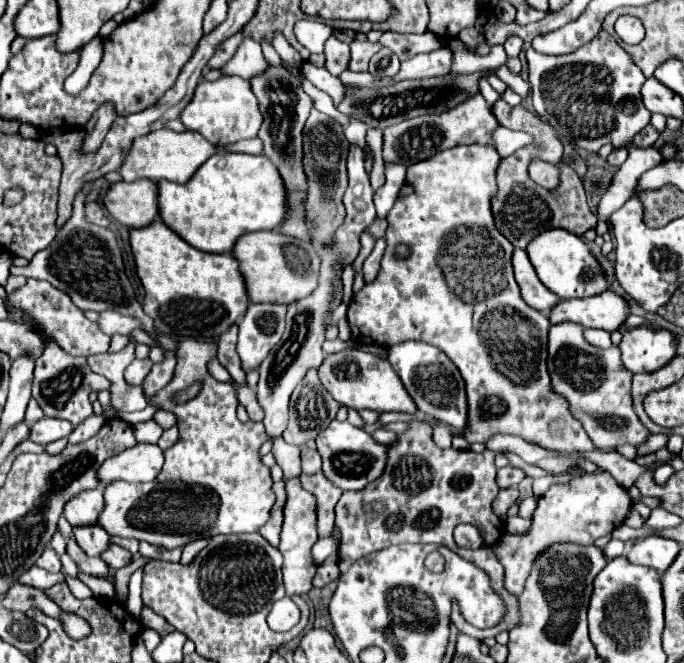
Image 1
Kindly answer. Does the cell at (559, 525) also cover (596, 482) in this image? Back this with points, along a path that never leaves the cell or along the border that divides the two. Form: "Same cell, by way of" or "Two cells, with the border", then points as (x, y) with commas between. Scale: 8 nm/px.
Same cell, by way of (581, 503)

